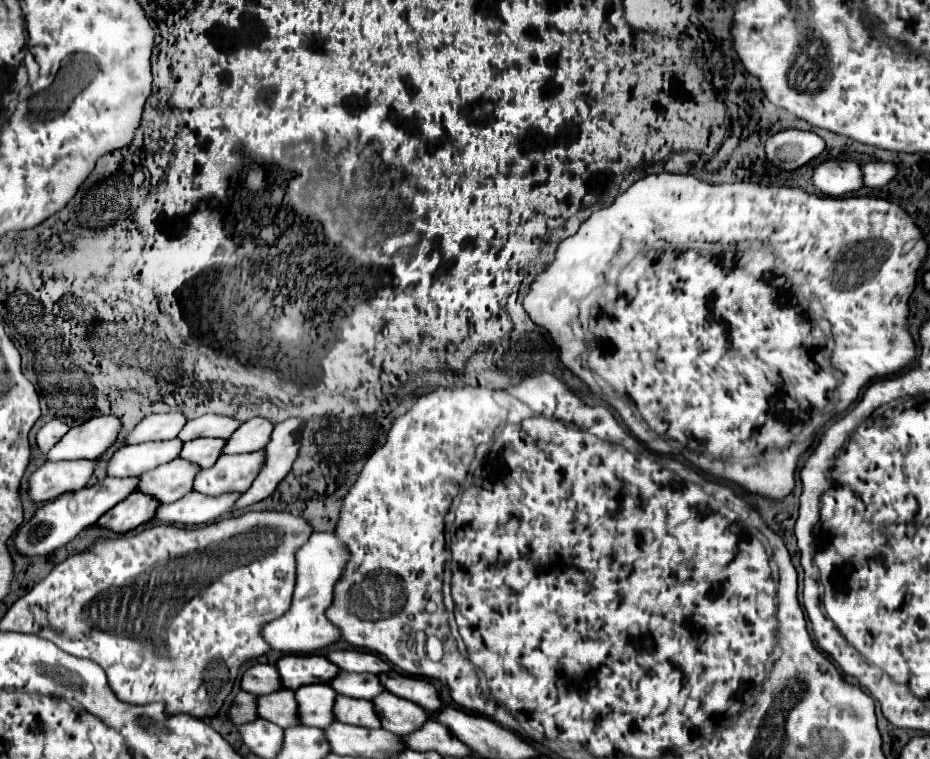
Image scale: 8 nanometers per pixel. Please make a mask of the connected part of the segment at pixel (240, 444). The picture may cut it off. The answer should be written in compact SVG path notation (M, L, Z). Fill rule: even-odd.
M254 417L250 421L242 423L240 429L236 429L236 433L232 433L232 437L226 439L222 455L252 453L252 451L262 449L270 439L272 429L274 429L272 423L262 417Z

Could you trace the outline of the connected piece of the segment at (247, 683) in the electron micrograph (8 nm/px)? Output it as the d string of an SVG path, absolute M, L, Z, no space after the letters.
M252 665L250 669L246 669L240 687L252 695L266 695L272 693L276 689L280 689L280 677L276 673L274 665Z

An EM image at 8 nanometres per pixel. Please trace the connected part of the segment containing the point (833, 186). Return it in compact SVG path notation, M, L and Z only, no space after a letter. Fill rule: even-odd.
M824 161L812 165L814 187L830 197L840 197L850 191L858 191L862 185L860 167L854 161Z

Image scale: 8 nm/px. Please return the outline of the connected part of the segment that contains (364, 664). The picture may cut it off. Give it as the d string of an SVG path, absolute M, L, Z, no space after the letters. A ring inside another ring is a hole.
M336 649L326 655L328 655L328 661L334 661L334 665L340 667L342 671L374 673L374 675L390 671L390 665L374 653L364 653L364 651L354 651L354 649L346 649L346 651Z

